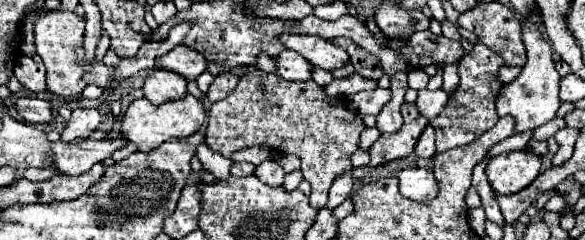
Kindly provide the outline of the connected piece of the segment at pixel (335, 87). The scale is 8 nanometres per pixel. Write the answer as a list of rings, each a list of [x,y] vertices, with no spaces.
[[[353,73],[343,79],[333,79],[333,83],[325,87],[325,91],[333,97],[349,97],[353,93],[359,93],[365,89],[375,89],[375,87],[377,87],[375,79],[365,79],[359,73]]]

